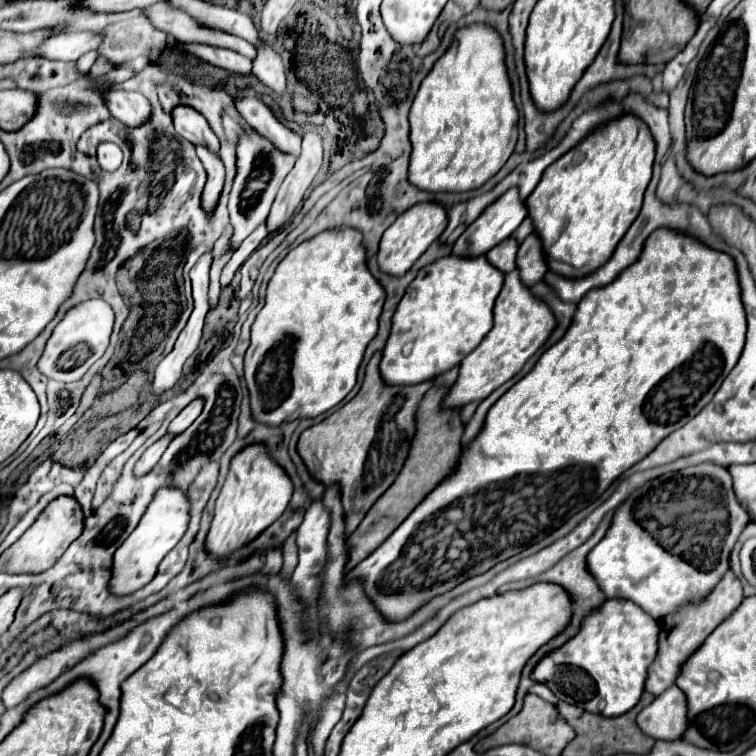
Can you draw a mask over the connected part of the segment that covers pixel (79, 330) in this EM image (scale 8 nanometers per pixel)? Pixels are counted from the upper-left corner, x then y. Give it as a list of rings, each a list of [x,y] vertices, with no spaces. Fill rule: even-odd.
[[[89,299],[89,301],[83,301],[83,303],[75,305],[75,307],[71,307],[71,309],[65,313],[65,317],[59,321],[59,325],[53,329],[53,335],[49,337],[49,341],[47,341],[47,345],[45,345],[45,351],[43,351],[43,355],[41,355],[41,359],[39,359],[39,363],[37,363],[37,369],[39,369],[45,377],[49,377],[49,379],[53,379],[53,381],[61,381],[61,383],[79,381],[79,379],[87,373],[87,369],[105,353],[105,349],[107,349],[107,345],[109,345],[111,329],[113,329],[113,309],[111,309],[105,301],[101,301],[101,299]],[[79,343],[87,345],[89,357],[83,357],[83,359],[75,361],[75,365],[73,365],[71,369],[59,367],[61,355],[63,355],[65,351],[73,349],[73,347],[79,345]]]

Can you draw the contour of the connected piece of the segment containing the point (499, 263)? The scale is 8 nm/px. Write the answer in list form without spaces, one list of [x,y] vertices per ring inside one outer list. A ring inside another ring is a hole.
[[[509,237],[507,241],[503,241],[503,245],[497,245],[495,249],[491,249],[491,253],[487,253],[487,261],[497,267],[501,273],[511,273],[511,269],[515,269],[515,255],[517,255],[517,241],[513,237]]]

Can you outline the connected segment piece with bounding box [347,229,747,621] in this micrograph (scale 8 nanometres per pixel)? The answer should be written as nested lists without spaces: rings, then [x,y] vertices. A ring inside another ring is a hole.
[[[659,229],[651,233],[651,237],[645,241],[645,249],[639,261],[627,267],[627,271],[623,271],[613,285],[607,285],[607,289],[593,289],[591,293],[587,293],[587,297],[583,297],[583,301],[577,305],[577,311],[573,315],[573,321],[567,333],[539,357],[531,373],[527,373],[521,381],[517,381],[489,409],[487,425],[483,425],[483,429],[479,431],[479,437],[471,441],[471,449],[463,449],[459,457],[459,465],[455,467],[455,473],[451,473],[451,477],[447,477],[443,485],[437,485],[435,493],[429,493],[413,509],[413,513],[395,529],[395,533],[375,549],[365,561],[361,561],[349,573],[347,579],[361,581],[363,591],[367,593],[367,597],[371,597],[371,601],[375,601],[375,609],[379,609],[379,613],[383,613],[387,621],[405,621],[411,613],[415,613],[415,609],[423,607],[433,597],[455,589],[465,579],[471,579],[479,573],[489,571],[491,567],[517,555],[521,549],[529,547],[531,543],[539,543],[543,537],[559,529],[571,515],[591,505],[593,499],[599,499],[621,473],[625,473],[629,467],[639,463],[645,455],[649,455],[659,445],[661,439],[681,429],[713,399],[713,393],[719,389],[723,379],[735,367],[743,351],[745,329],[747,329],[745,311],[741,303],[741,291],[739,291],[733,259],[725,253],[705,247],[703,243],[687,235],[681,235],[669,229]]]

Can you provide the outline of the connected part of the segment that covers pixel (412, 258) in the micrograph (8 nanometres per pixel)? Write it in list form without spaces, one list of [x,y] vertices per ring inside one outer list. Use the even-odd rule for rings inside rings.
[[[419,203],[411,207],[407,213],[403,213],[381,237],[379,253],[377,253],[377,265],[387,275],[405,275],[411,265],[427,251],[427,247],[443,233],[447,227],[447,213],[437,203]]]

